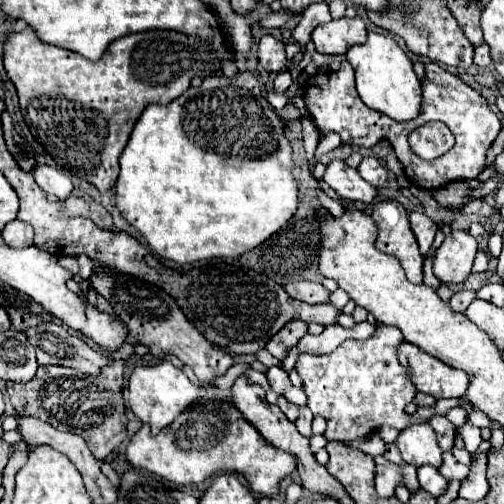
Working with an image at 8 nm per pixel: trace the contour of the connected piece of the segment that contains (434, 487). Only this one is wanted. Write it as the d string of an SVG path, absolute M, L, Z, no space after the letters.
M419 466L417 468L417 478L419 478L421 488L427 490L435 498L445 494L445 490L447 490L447 480L433 466Z

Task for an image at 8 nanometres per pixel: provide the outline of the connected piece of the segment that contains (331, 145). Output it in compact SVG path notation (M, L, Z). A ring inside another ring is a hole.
M336 132L320 134L319 143L315 150L314 157L326 154L330 149L335 149L341 145L341 137Z

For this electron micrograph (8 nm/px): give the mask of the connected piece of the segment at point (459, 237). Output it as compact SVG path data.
M455 230L445 236L443 244L439 246L433 262L433 272L443 284L465 282L471 274L475 254L477 240L463 230Z

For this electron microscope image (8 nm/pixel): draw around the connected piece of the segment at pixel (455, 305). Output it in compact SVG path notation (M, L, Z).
M463 290L463 292L457 292L457 294L451 298L449 306L451 306L455 312L465 312L467 306L469 306L475 298L477 298L477 294L475 294L473 290Z

